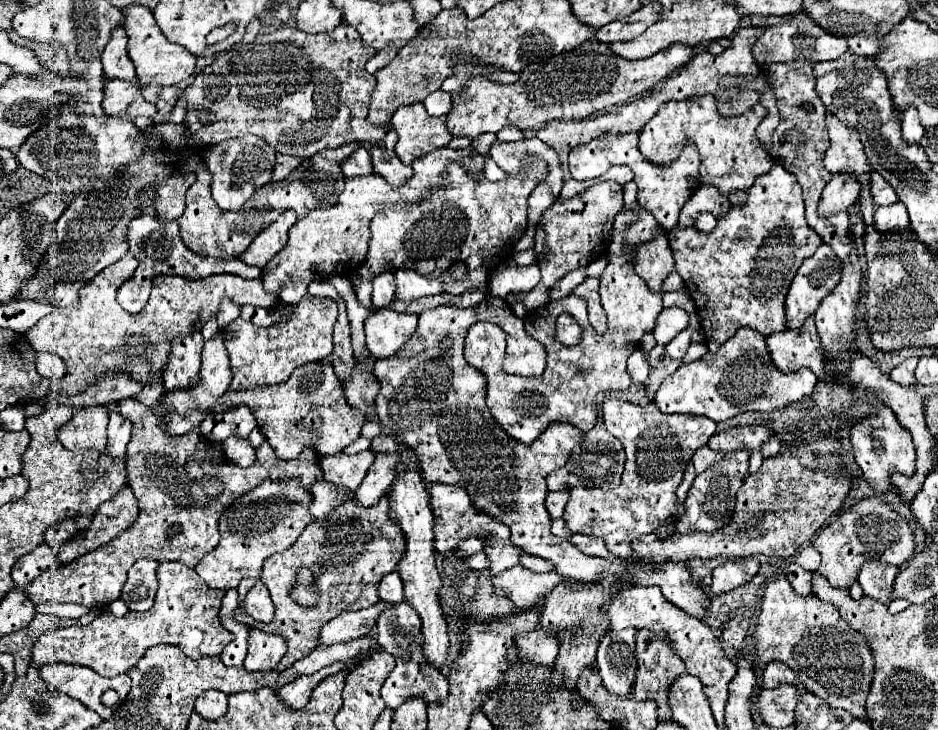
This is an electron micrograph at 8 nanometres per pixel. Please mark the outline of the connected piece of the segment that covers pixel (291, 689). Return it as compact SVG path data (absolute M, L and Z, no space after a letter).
M365 651L365 655L359 655L359 657L347 659L347 661L337 661L337 663L333 663L333 665L329 665L329 667L323 667L321 671L317 671L317 673L313 673L313 675L301 675L301 677L297 677L293 683L287 683L285 687L281 687L277 693L279 693L279 697L285 701L285 705L289 705L289 707L293 707L293 709L301 709L301 707L305 707L305 703L309 701L311 691L315 689L317 683L321 683L321 681L323 681L325 677L329 677L329 675L335 675L337 671L349 671L351 667L355 667L355 665L359 665L361 661L369 659L371 655L373 655L373 651Z

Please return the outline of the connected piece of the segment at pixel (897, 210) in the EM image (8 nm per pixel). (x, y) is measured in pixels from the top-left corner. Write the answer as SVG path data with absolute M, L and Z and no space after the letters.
M893 203L889 207L877 207L875 215L875 229L877 231L901 231L901 229L909 229L909 217L907 217L907 209L903 203Z

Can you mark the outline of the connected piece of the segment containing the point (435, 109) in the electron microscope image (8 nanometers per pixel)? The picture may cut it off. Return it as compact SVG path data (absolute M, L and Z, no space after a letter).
M435 91L431 93L425 101L423 101L425 109L429 115L447 115L449 113L449 107L451 107L451 95L445 93L445 91Z

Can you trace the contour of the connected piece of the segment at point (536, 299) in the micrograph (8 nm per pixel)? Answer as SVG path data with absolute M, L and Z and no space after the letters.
M603 181L589 187L583 195L575 195L571 199L557 199L549 209L543 211L541 225L537 225L535 233L535 253L537 265L541 269L541 281L529 293L509 295L511 301L523 301L527 309L537 309L543 301L549 301L551 287L563 279L569 271L591 263L601 257L609 243L613 231L613 219L623 209L623 187L615 181Z

